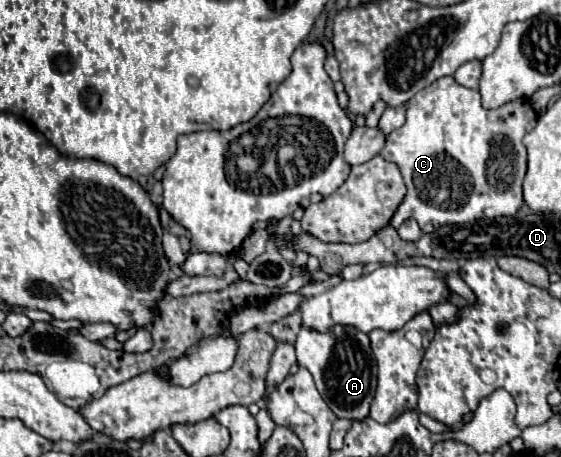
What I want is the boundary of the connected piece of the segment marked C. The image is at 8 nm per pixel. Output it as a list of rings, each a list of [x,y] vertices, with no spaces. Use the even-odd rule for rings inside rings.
[[[451,76],[437,80],[423,88],[407,102],[405,124],[391,132],[385,140],[381,156],[387,162],[395,162],[405,178],[407,196],[391,218],[391,226],[399,228],[405,220],[415,218],[423,232],[435,232],[441,226],[461,226],[481,218],[515,216],[523,206],[521,182],[527,168],[527,152],[521,144],[523,136],[537,124],[537,112],[527,100],[513,100],[495,110],[485,110],[479,102],[479,92],[459,86]]]

